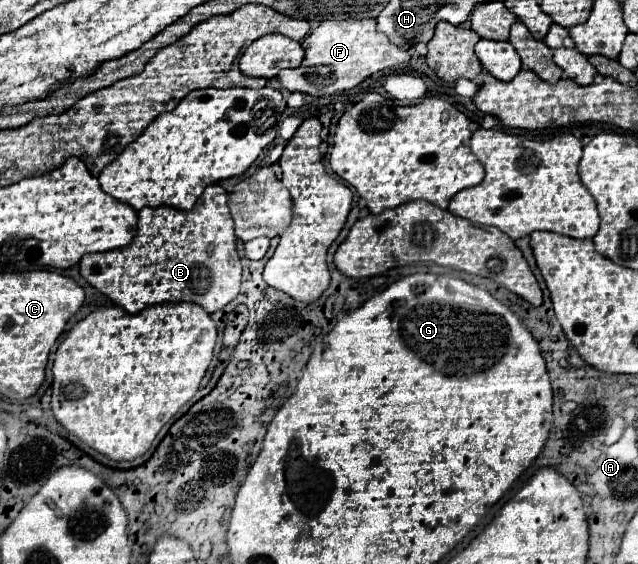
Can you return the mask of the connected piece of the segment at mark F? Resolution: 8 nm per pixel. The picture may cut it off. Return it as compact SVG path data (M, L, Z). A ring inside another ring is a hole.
M324 20L312 30L312 46L306 48L306 56L298 68L286 68L278 72L278 82L290 92L302 92L312 96L338 94L356 88L364 78L374 72L392 68L400 62L400 50L388 42L388 38L376 32L374 20Z

